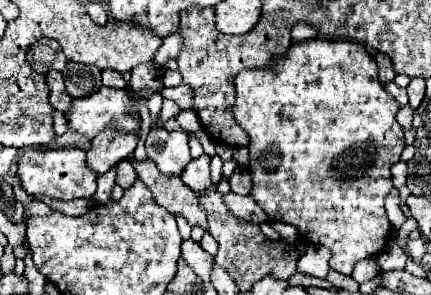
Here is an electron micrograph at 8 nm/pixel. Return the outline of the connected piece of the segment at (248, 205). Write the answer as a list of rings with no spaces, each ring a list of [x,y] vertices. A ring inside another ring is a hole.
[[[227,192],[223,194],[223,200],[227,205],[227,208],[237,216],[237,218],[243,218],[251,224],[257,224],[261,226],[263,222],[269,220],[269,216],[259,208],[259,204],[251,198],[251,196],[239,196],[239,194],[233,194],[233,192]]]

